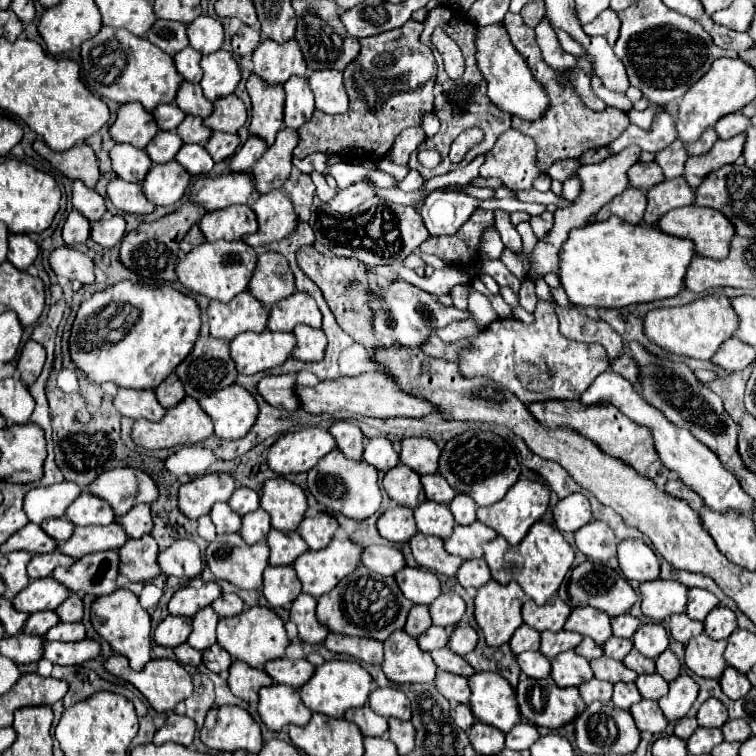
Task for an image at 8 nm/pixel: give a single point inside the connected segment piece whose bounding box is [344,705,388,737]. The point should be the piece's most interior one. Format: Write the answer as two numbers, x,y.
370,724

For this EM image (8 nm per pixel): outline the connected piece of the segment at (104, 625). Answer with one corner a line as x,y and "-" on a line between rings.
116,589
110,595
96,597
90,607
90,615
98,635
106,639
114,651
124,655
134,671
140,671
150,661
150,615
146,609
142,609
138,597
132,591

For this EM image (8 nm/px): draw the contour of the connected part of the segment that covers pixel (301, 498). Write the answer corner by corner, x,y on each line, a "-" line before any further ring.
282,477
268,479
262,487
260,507
270,515
272,529
294,531
308,509
304,491

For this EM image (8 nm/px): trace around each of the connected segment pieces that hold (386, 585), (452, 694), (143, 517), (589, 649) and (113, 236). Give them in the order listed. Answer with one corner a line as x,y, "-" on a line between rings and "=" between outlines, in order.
360,565
350,575
346,575
330,593
326,593
318,599
316,617
332,633
386,641
392,631
404,629
410,607
412,607
412,601
408,601
402,595
394,577
384,577
380,573
372,573
364,565
=
438,671
434,685
448,701
468,703
468,699
470,699
470,687
468,687
468,679
466,677
458,677
454,673
=
144,503
132,507
132,509
128,511
128,515
116,517
114,521
120,523
122,529
126,531
126,535
132,537
132,539
150,533
152,527
154,527
154,523
152,523
152,515
150,515
150,505
144,505
=
584,637
584,641
580,643
580,647
576,647
576,653
578,653
578,655
582,655
582,657
586,657
588,661
604,655
602,647
600,647
600,645
596,645
596,643
592,643
592,639
588,639
588,637
=
116,215
116,217
110,217
106,221
92,223
90,239
102,247
114,247
122,241
124,233
126,233
126,223
120,215

